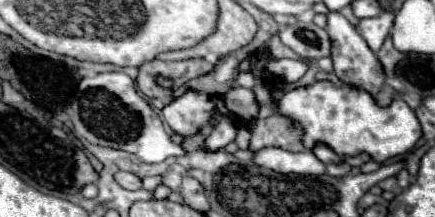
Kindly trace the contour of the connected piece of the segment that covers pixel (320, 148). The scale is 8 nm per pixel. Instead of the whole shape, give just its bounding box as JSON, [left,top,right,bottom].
[313,145,341,165]

